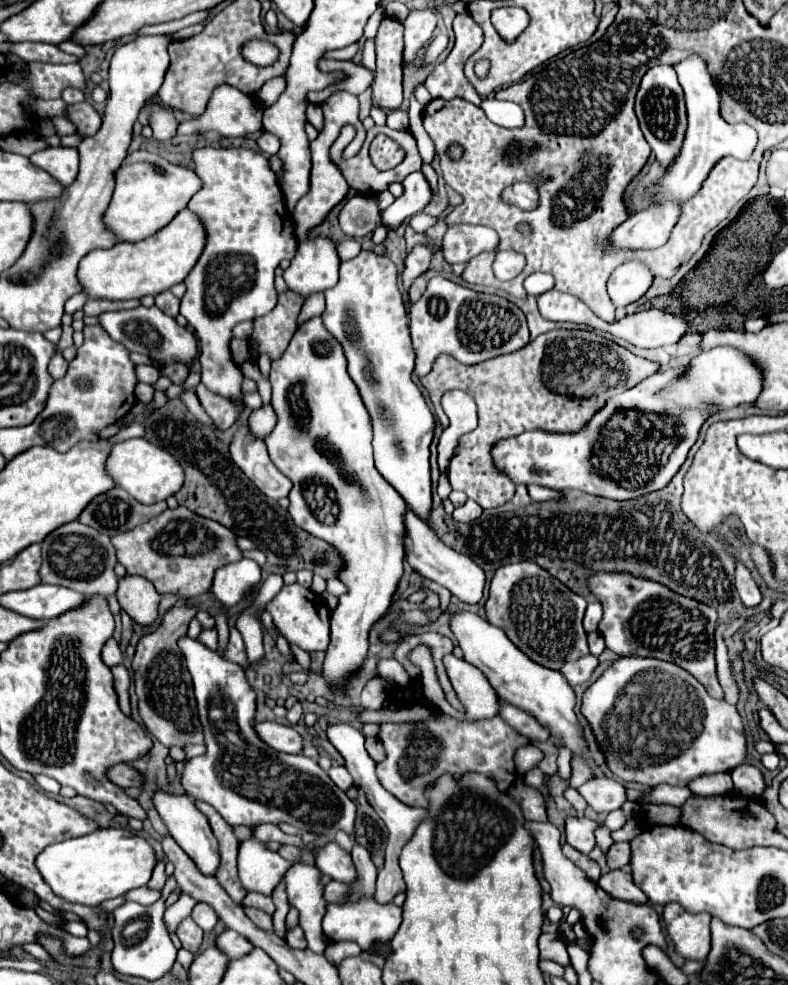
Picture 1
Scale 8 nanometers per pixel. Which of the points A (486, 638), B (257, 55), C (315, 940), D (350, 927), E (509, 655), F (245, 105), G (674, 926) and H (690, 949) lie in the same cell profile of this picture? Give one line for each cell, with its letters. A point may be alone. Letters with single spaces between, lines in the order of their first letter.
A E
B
C
D
F
G H

